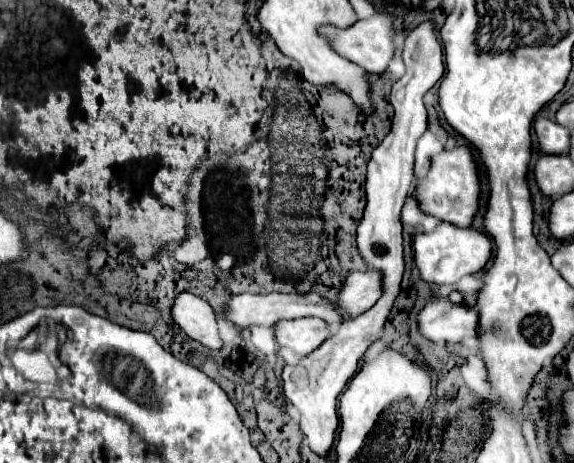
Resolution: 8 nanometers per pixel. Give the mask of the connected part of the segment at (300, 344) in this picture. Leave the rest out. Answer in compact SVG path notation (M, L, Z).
M319 318L281 320L273 328L275 328L277 342L299 356L313 352L329 338L329 324Z

